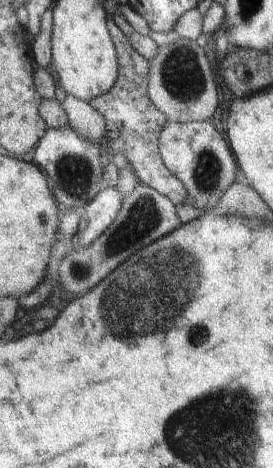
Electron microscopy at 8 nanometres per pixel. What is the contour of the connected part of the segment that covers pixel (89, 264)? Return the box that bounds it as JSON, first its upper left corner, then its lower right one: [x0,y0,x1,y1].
[59,183,182,294]

